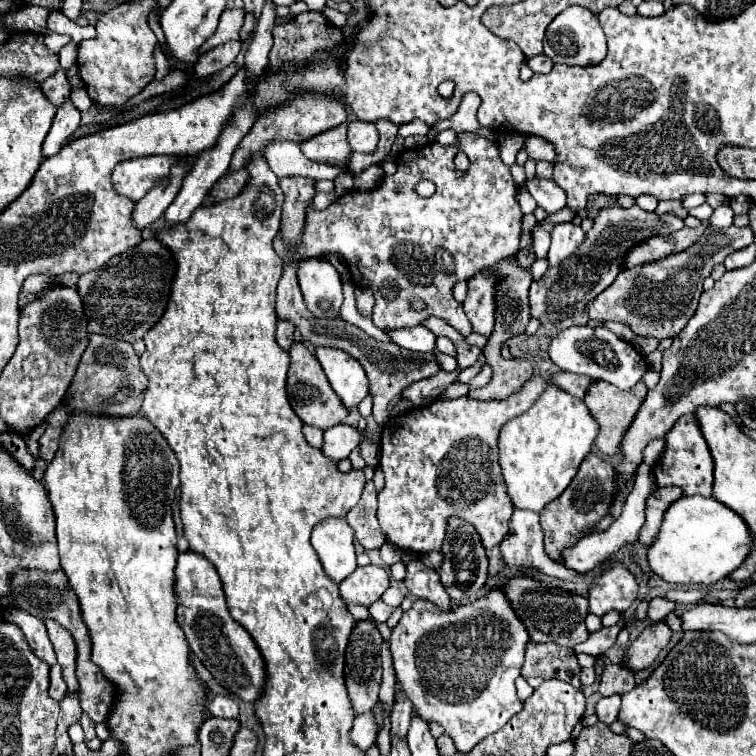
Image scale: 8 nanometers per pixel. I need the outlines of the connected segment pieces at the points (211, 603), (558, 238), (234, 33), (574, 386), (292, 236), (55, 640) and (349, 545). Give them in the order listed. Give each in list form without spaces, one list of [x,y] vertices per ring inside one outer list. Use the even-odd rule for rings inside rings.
[[[188,550],[178,554],[174,574],[174,594],[178,602],[176,622],[184,630],[190,650],[202,660],[202,664],[210,670],[218,684],[222,684],[244,702],[254,702],[266,682],[264,660],[252,636],[228,614],[224,590],[216,568],[204,556]]]
[[[562,222],[556,224],[552,230],[552,246],[548,252],[548,262],[550,266],[560,264],[564,258],[574,254],[574,250],[582,244],[584,240],[584,230],[572,222]]]
[[[232,8],[232,10],[224,10],[220,16],[220,24],[216,28],[216,32],[206,40],[206,44],[200,48],[200,52],[210,50],[218,44],[224,44],[228,40],[240,40],[240,28],[244,24],[244,8]]]
[[[556,372],[550,378],[550,384],[554,384],[556,388],[562,388],[564,392],[576,396],[576,398],[584,398],[588,386],[590,386],[590,378],[588,376],[578,376],[572,372]]]
[[[280,178],[280,188],[284,190],[284,212],[282,212],[282,236],[290,244],[298,244],[302,236],[302,224],[306,206],[316,194],[316,180],[312,178]]]
[[[44,620],[44,624],[48,630],[48,638],[56,650],[58,664],[62,666],[62,676],[64,676],[64,682],[68,684],[68,694],[74,694],[78,692],[74,638],[70,636],[70,632],[66,632],[66,628],[62,628],[60,624],[54,624],[54,620]]]
[[[346,518],[322,520],[312,530],[312,546],[320,556],[326,574],[340,584],[356,570],[354,554],[354,530]]]

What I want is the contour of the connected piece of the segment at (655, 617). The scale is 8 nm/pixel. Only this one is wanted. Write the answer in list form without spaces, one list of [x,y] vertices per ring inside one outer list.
[[[654,598],[649,603],[647,617],[656,622],[664,618],[666,614],[673,612],[676,602],[667,598]]]

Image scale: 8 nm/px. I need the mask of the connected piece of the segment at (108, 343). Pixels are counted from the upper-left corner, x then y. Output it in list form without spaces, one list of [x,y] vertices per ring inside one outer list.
[[[90,334],[90,346],[82,356],[78,372],[72,380],[70,394],[72,400],[68,402],[72,410],[88,410],[94,414],[108,414],[108,416],[124,416],[124,414],[138,414],[144,390],[148,386],[148,378],[144,376],[138,354],[134,352],[130,342],[122,342],[110,336]]]

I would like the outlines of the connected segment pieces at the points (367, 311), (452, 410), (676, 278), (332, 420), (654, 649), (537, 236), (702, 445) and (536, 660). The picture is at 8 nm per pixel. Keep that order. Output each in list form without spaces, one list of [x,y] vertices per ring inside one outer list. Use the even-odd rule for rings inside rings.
[[[358,288],[356,290],[356,302],[358,302],[358,310],[362,316],[372,316],[372,306],[374,306],[374,296],[370,290],[366,288]]]
[[[532,376],[522,390],[504,400],[474,400],[470,396],[460,396],[454,400],[438,398],[428,406],[392,416],[384,424],[380,442],[380,468],[386,476],[386,486],[378,492],[378,520],[386,540],[416,554],[440,550],[440,544],[446,536],[446,520],[456,514],[476,526],[486,550],[500,544],[508,532],[508,520],[514,512],[514,506],[506,496],[502,470],[498,464],[498,432],[506,420],[526,412],[530,404],[534,404],[546,390],[546,386],[548,382],[544,378]]]
[[[708,226],[702,238],[696,240],[690,248],[654,260],[650,264],[640,264],[630,270],[622,270],[618,278],[588,304],[588,316],[596,320],[612,320],[632,328],[638,336],[650,336],[656,340],[676,338],[688,320],[698,308],[698,298],[702,294],[702,282],[710,276],[716,264],[722,264],[724,258],[740,248],[746,248],[754,242],[752,228],[714,228]]]
[[[292,344],[292,348],[290,348],[290,368],[288,368],[286,392],[288,392],[290,406],[294,408],[296,416],[304,424],[328,430],[336,424],[342,424],[344,418],[348,416],[348,408],[342,406],[338,396],[334,396],[334,390],[330,388],[326,374],[322,372],[322,366],[314,360],[314,356],[302,344]]]
[[[656,622],[642,630],[642,634],[628,646],[628,652],[622,658],[622,666],[640,672],[652,666],[656,656],[662,652],[662,648],[668,644],[672,636],[672,630],[664,622]]]
[[[534,230],[534,254],[536,256],[546,256],[548,246],[550,246],[550,234],[546,230]]]
[[[696,414],[682,416],[674,428],[666,434],[666,450],[660,462],[654,466],[654,476],[658,486],[678,486],[686,496],[700,494],[712,496],[712,456],[708,444],[700,432]]]
[[[554,642],[528,644],[522,676],[532,688],[538,688],[544,680],[558,678],[580,690],[580,666],[574,650],[562,648]]]

